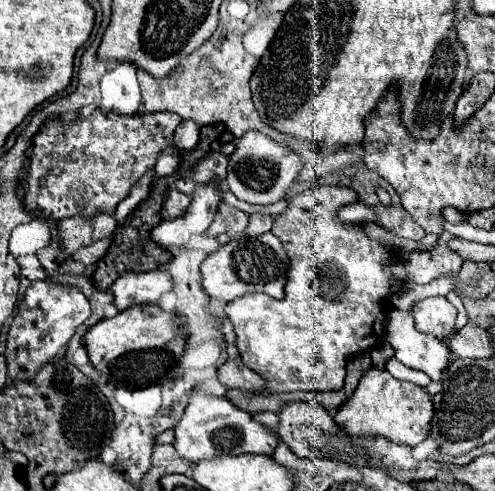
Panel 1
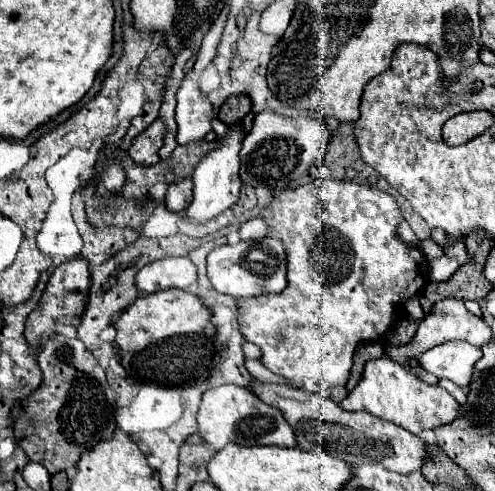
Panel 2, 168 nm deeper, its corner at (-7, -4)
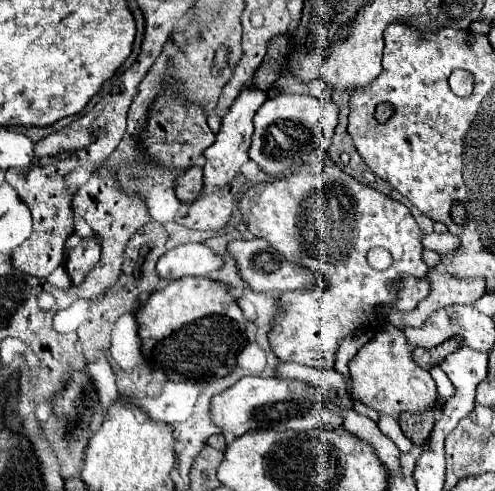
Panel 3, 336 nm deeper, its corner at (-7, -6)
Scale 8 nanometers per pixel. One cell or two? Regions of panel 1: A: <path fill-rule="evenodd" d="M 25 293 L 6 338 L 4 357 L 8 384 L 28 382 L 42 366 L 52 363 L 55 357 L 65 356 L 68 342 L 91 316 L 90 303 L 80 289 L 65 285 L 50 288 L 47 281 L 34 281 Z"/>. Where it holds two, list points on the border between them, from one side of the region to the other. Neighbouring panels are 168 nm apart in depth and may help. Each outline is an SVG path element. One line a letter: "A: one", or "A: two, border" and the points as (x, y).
A: one

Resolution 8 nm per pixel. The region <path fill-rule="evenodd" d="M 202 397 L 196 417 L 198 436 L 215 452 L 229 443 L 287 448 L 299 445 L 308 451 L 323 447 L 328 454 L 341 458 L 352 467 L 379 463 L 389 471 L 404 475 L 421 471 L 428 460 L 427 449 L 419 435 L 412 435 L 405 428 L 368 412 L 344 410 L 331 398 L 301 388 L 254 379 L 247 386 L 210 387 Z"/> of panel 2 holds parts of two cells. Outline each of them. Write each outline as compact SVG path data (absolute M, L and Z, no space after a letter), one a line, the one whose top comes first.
M254 379L250 387L266 404L283 411L289 425L296 430L297 445L303 450L312 451L323 447L328 454L341 458L352 467L379 463L389 471L404 475L421 471L428 460L427 449L419 435L412 435L405 428L376 418L368 412L344 410L340 403L333 402L331 398L301 388L268 384L258 379Z
M224 384L210 387L202 397L196 417L198 436L202 438L204 445L210 446L215 452L229 443L287 448L297 445L296 430L289 425L283 411L266 404L253 392L250 385Z

